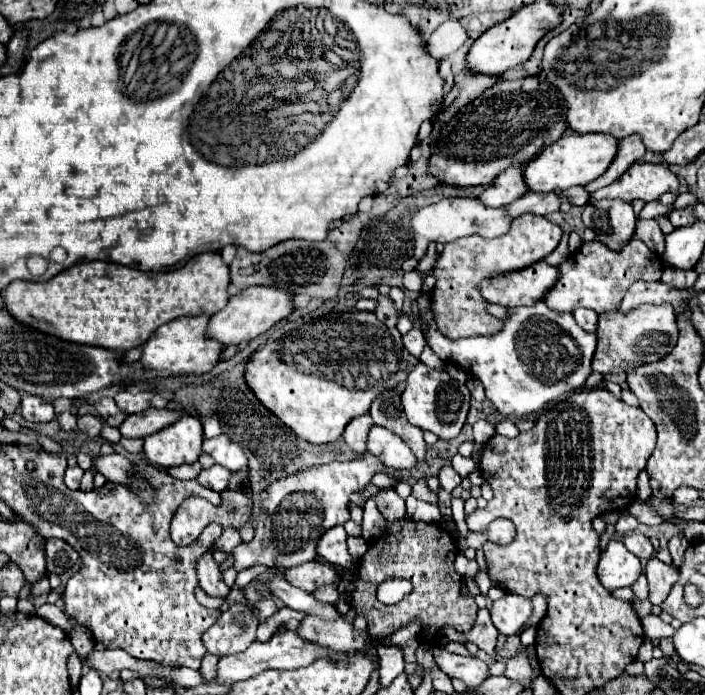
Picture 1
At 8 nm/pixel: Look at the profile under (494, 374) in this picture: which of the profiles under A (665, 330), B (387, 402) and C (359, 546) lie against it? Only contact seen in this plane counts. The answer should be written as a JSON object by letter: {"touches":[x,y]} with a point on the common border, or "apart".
{"A":{"touches":[594,353]},"B":"apart","C":"apart"}

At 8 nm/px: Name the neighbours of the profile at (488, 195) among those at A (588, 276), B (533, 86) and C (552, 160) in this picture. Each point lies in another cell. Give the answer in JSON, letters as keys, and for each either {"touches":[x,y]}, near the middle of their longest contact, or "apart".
{"A":"apart","B":{"touches":[502,172]},"C":{"touches":[523,180]}}

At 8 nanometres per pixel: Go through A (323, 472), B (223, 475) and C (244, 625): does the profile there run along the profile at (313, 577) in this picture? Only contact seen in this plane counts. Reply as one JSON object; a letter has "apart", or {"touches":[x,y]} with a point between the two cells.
{"A":{"touches":[298,565]},"B":"apart","C":"apart"}

